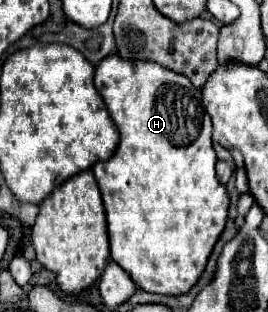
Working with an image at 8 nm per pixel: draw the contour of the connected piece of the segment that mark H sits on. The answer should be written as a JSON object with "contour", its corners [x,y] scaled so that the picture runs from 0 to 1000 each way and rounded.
{"contour":[[[440,173],[396,179],[358,212],[351,276],[448,423],[433,487],[403,513],[343,532],[396,673],[410,827],[448,846],[530,929],[687,942],[746,891],[851,692],[851,615],[799,551],[791,385],[754,333],[754,301],[687,237],[567,192],[470,192]]]}

